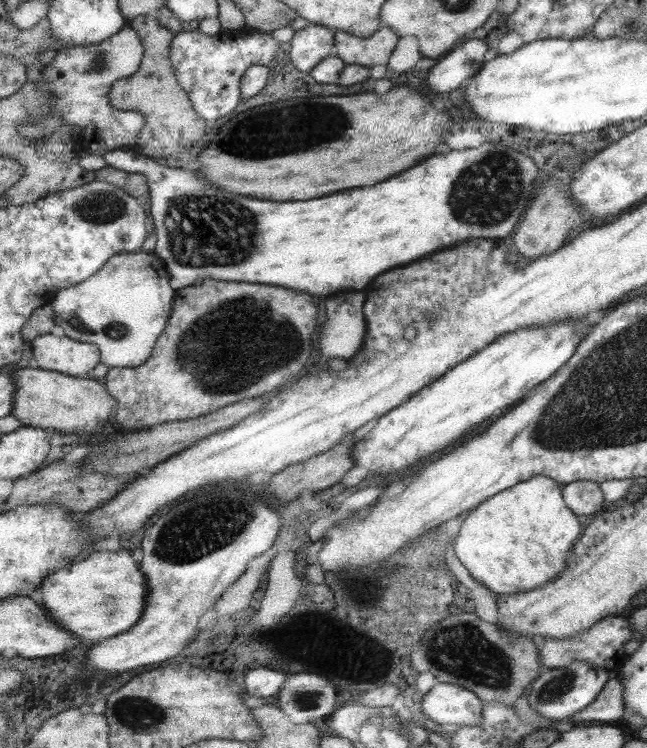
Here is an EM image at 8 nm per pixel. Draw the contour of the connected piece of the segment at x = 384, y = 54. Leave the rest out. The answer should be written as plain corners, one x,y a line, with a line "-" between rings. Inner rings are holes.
382,25
372,37
367,38
359,38
345,31
335,30
333,54
345,65
358,64
367,68
378,64
386,66
395,44
397,44
397,34

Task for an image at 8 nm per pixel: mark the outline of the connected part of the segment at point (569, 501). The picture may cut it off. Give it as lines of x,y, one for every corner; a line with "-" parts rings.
579,480
564,485
564,503
573,514
593,514
604,504
604,497
597,482

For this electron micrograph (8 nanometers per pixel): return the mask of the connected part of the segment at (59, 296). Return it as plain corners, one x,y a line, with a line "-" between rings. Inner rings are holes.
115,254
101,269
84,282
59,289
48,303
53,311
53,322
63,330
64,335
77,342
87,342
99,350
100,362
108,368
133,368
143,364
152,352
156,338
167,324
175,291
169,282
165,264
157,254

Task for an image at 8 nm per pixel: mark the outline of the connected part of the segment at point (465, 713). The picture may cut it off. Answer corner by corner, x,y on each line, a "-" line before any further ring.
437,682
423,695
422,713
445,730
481,723
482,702
473,691

